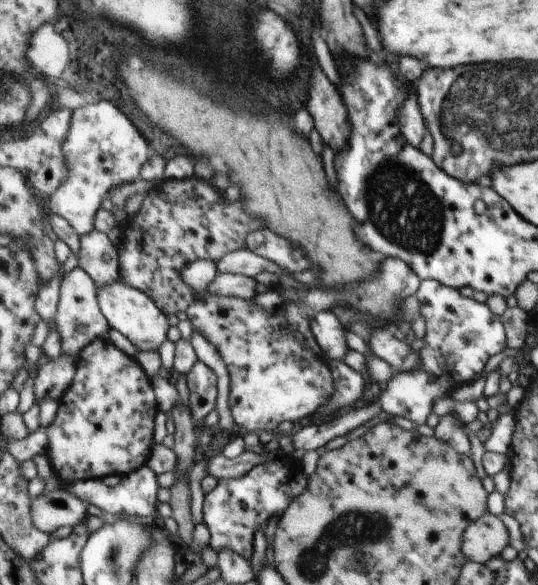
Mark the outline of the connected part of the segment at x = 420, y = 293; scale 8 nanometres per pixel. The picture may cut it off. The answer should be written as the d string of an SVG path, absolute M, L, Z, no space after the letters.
M420 280L414 294L421 304L420 315L425 322L423 346L418 351L419 367L408 372L393 373L375 401L343 412L343 415L335 416L335 419L326 420L319 425L298 428L290 436L294 449L315 450L330 439L353 431L380 411L393 417L405 417L415 425L421 425L431 413L431 405L435 399L447 397L447 393L455 386L473 383L483 371L487 359L506 347L503 324L485 303L462 297L456 288L444 286L435 280Z

